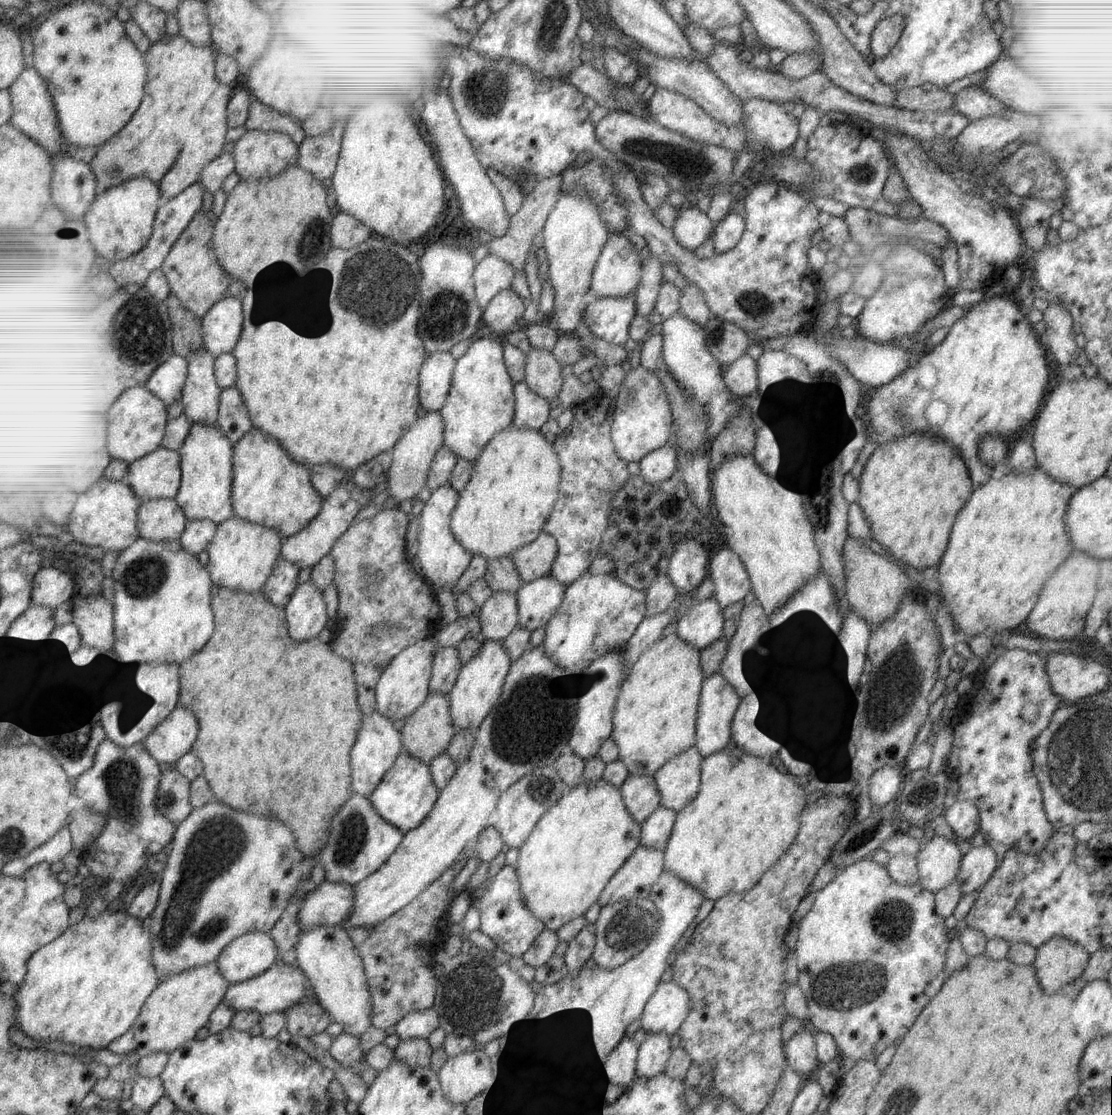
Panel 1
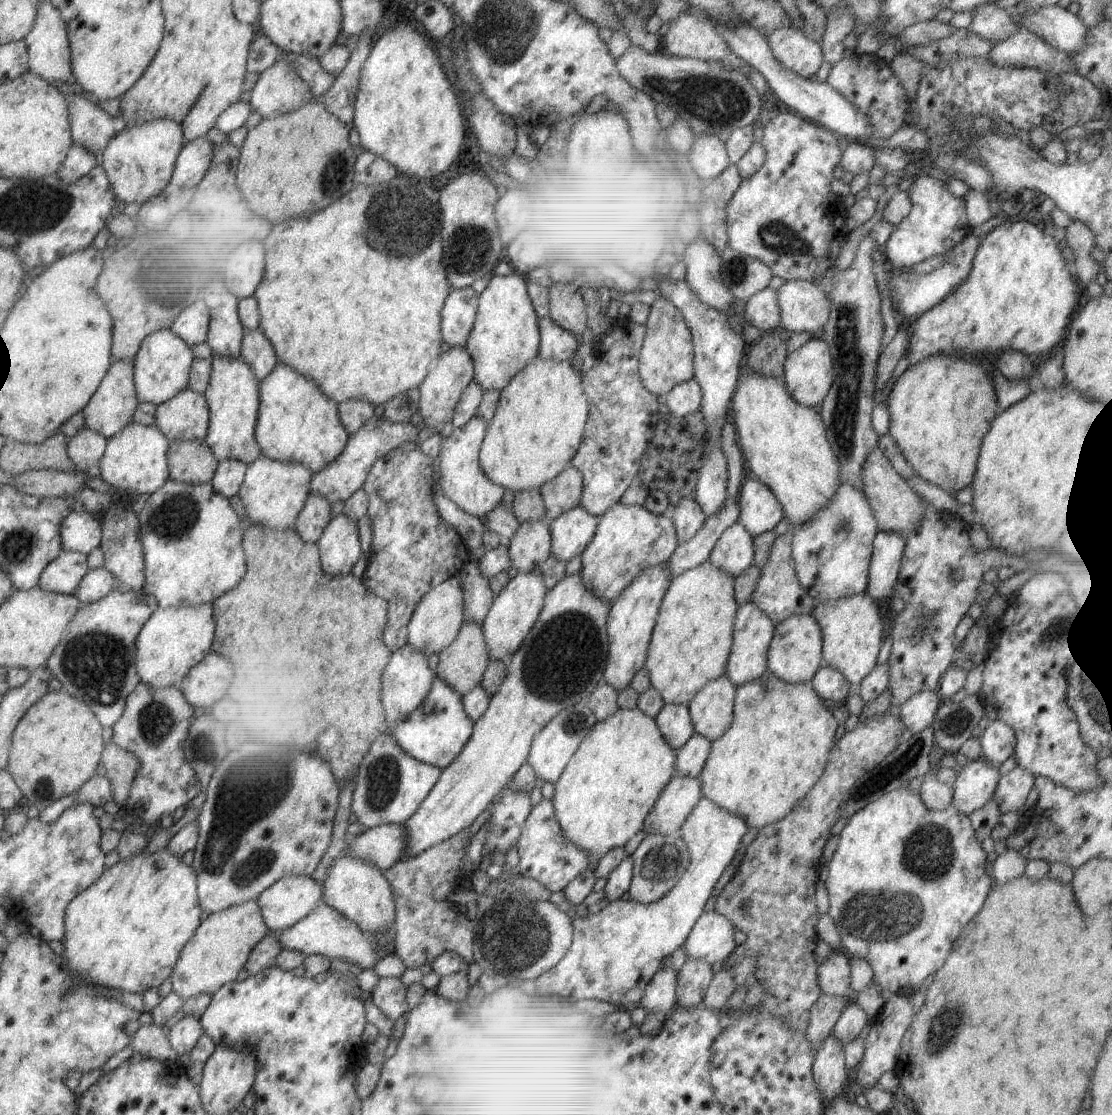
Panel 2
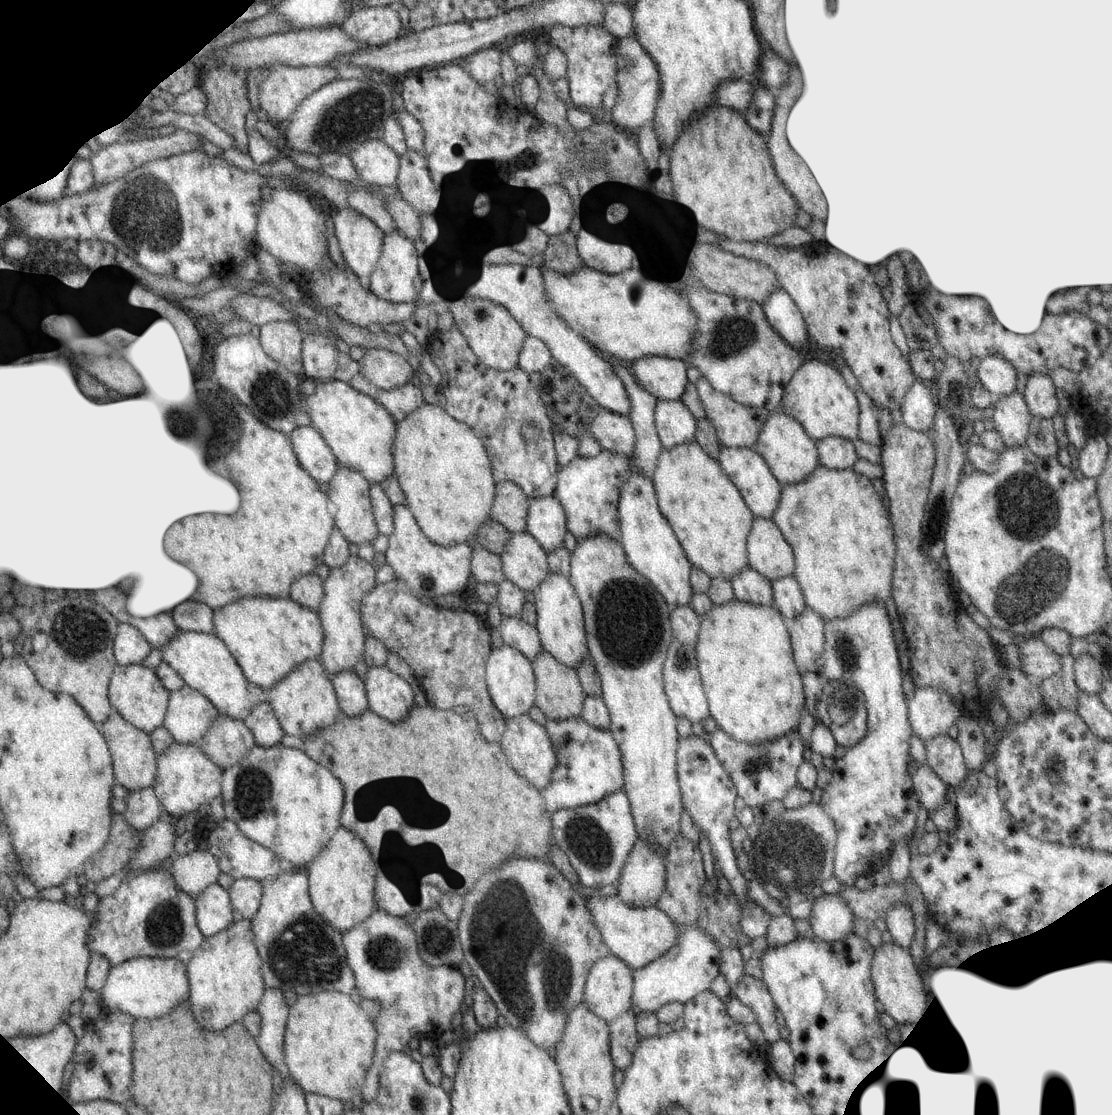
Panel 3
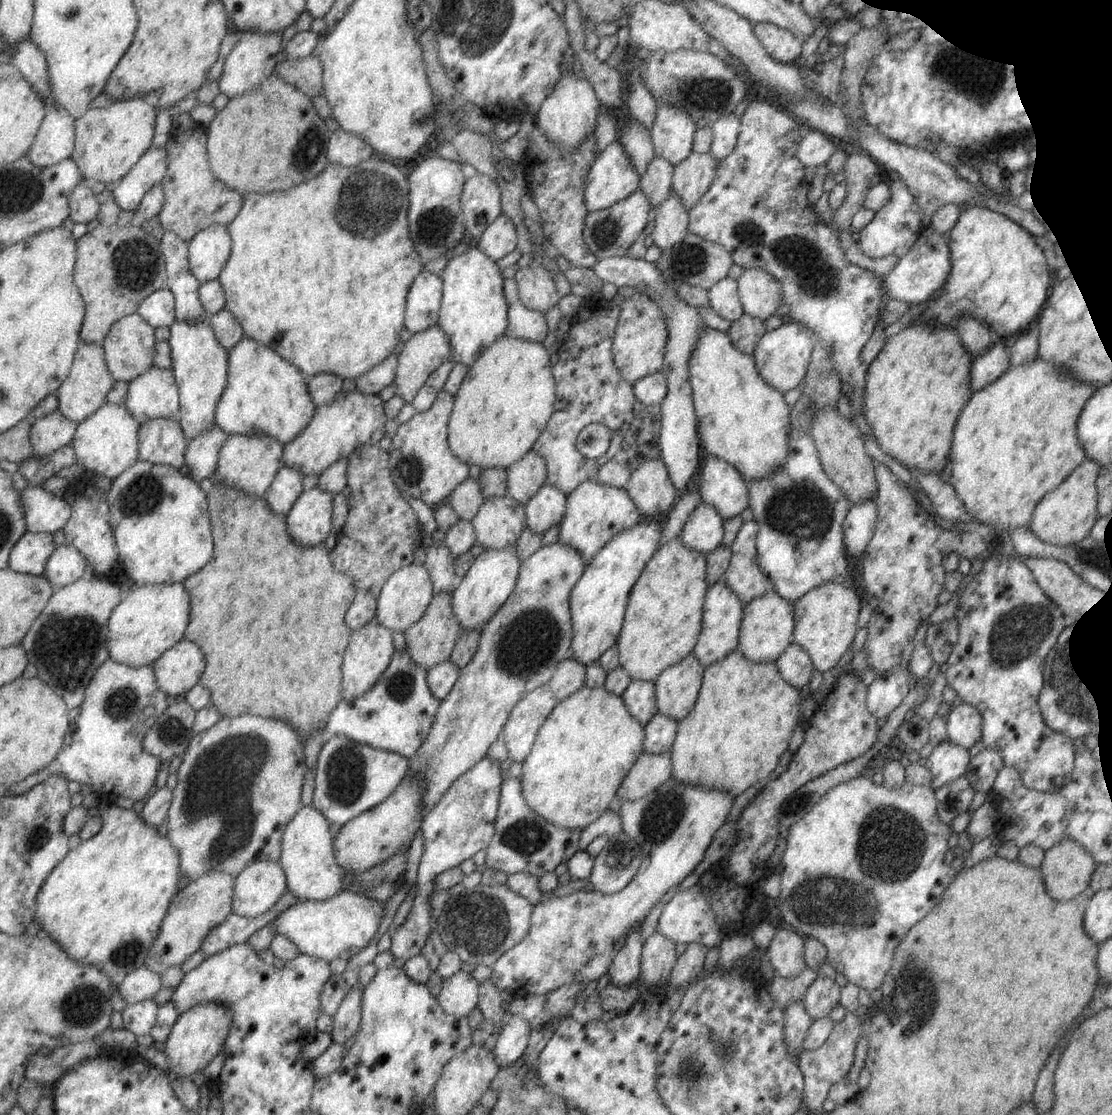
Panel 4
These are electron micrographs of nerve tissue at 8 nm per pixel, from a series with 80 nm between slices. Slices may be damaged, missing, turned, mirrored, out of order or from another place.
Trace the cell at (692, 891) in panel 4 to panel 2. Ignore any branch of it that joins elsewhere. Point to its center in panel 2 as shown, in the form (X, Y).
(713, 937)

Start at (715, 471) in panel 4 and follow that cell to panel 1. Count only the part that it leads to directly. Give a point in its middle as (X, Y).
(731, 582)

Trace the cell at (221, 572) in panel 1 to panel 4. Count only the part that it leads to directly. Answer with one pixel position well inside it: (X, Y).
(249, 464)

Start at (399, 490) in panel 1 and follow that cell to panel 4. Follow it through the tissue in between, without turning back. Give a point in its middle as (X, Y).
(425, 351)

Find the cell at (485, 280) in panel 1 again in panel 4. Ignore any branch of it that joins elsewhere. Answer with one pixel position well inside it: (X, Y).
(480, 205)

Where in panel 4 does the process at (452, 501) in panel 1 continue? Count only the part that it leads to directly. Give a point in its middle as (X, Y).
(423, 467)

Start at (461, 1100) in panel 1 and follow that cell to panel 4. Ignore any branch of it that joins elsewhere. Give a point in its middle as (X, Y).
(459, 993)

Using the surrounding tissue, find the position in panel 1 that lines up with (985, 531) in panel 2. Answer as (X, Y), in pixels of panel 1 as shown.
(955, 602)

